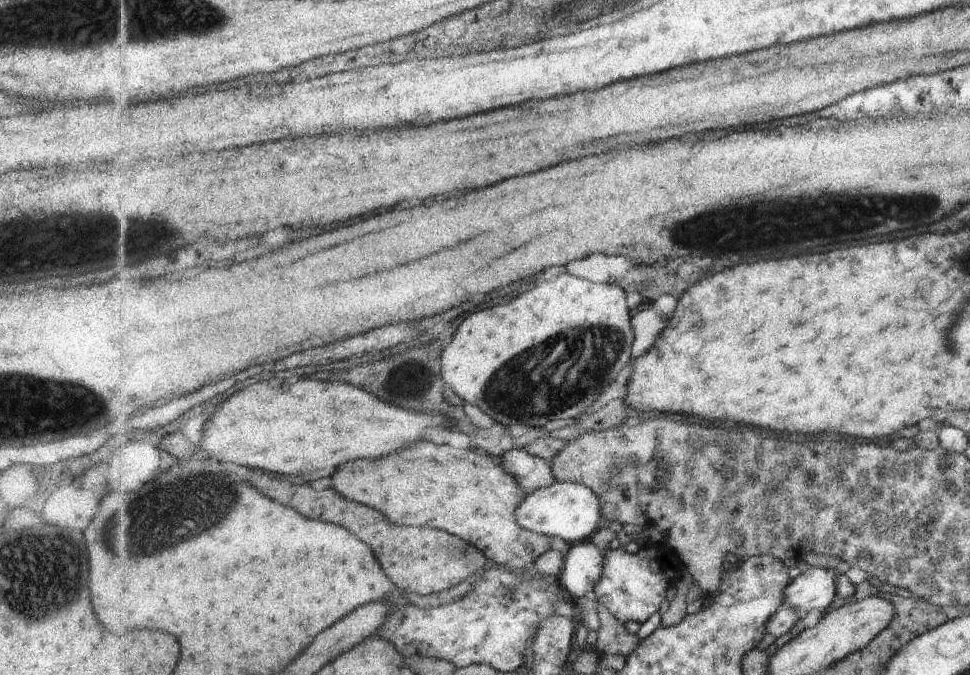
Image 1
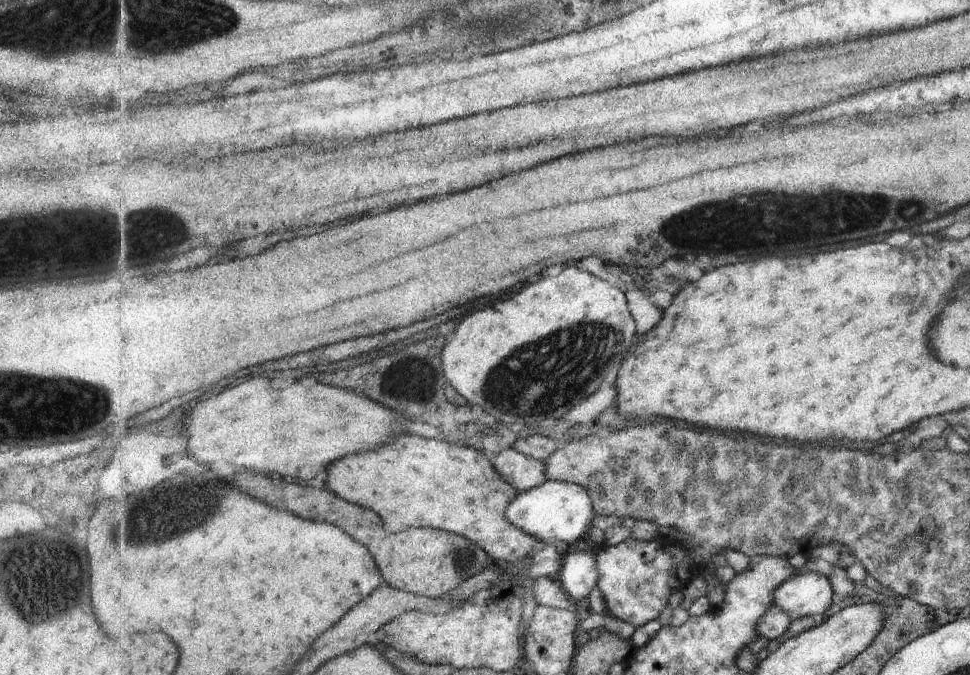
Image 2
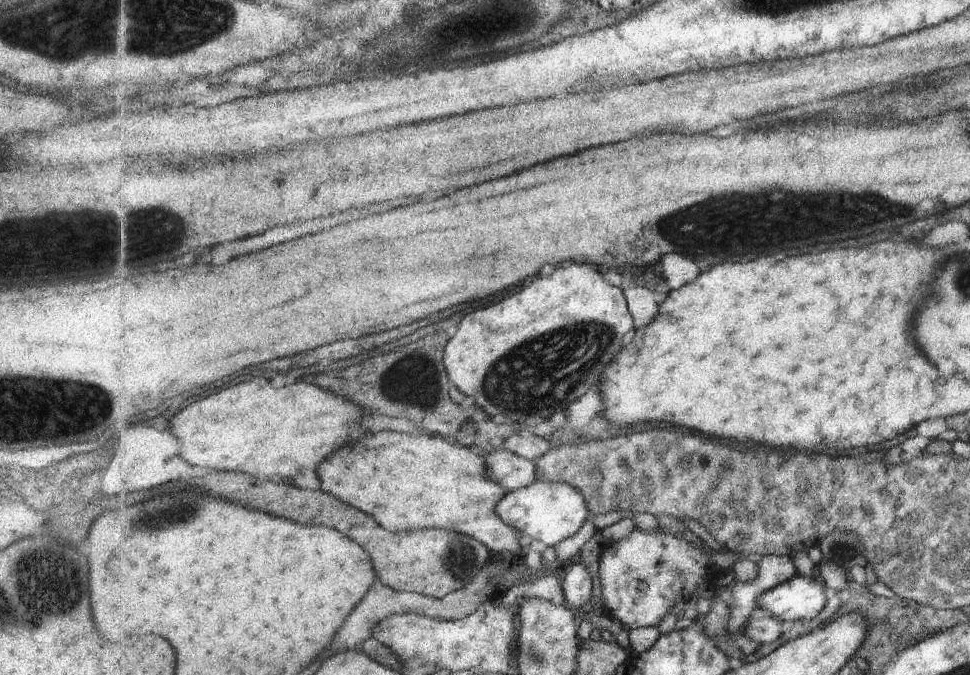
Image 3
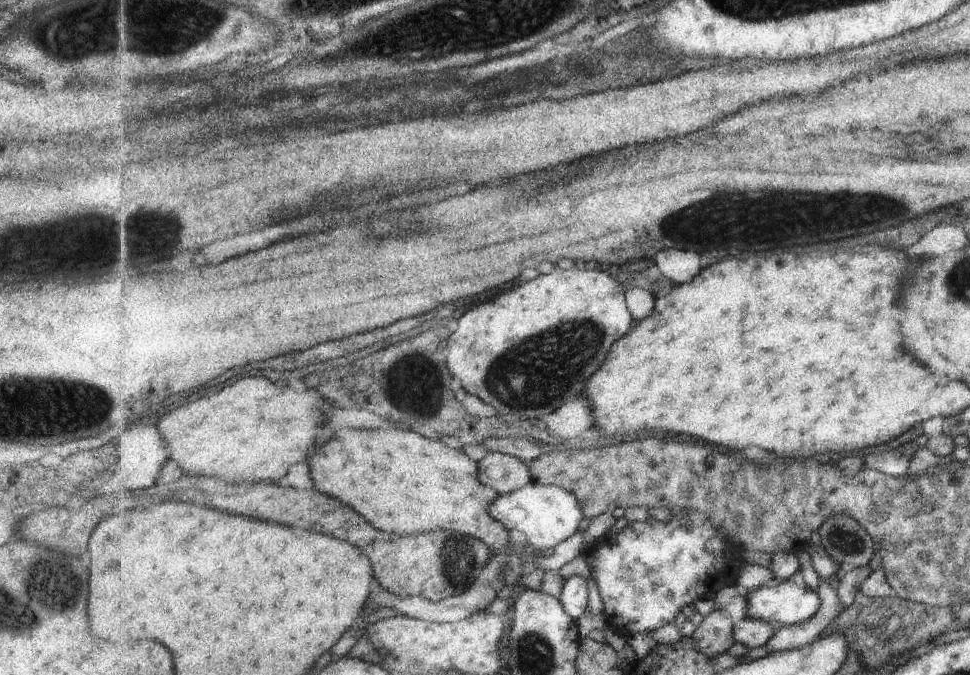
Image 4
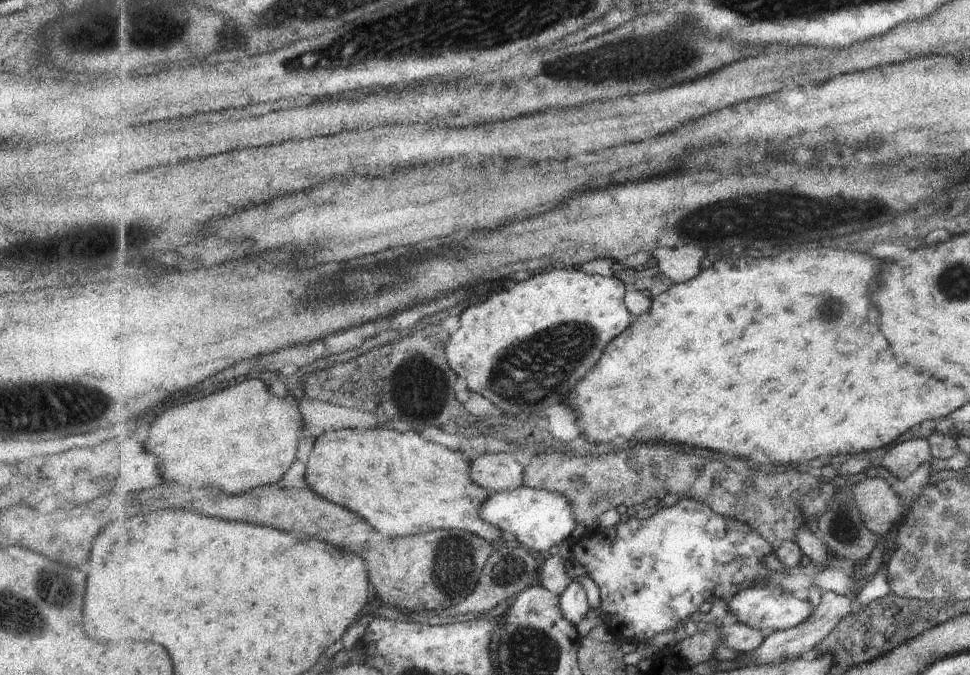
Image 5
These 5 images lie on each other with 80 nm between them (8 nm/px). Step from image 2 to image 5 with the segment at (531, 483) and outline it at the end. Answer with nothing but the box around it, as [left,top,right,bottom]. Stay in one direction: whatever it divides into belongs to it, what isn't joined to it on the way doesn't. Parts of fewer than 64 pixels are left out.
[470,453,525,493]

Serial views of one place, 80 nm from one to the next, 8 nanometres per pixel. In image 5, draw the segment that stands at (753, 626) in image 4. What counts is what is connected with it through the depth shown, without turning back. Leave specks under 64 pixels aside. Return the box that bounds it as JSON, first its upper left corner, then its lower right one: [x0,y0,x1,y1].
[718,621,766,653]

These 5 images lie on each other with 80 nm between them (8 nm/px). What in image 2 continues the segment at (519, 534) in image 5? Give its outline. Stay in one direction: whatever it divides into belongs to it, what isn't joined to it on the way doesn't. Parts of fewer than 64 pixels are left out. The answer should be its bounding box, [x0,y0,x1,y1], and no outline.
[505,480,595,544]

